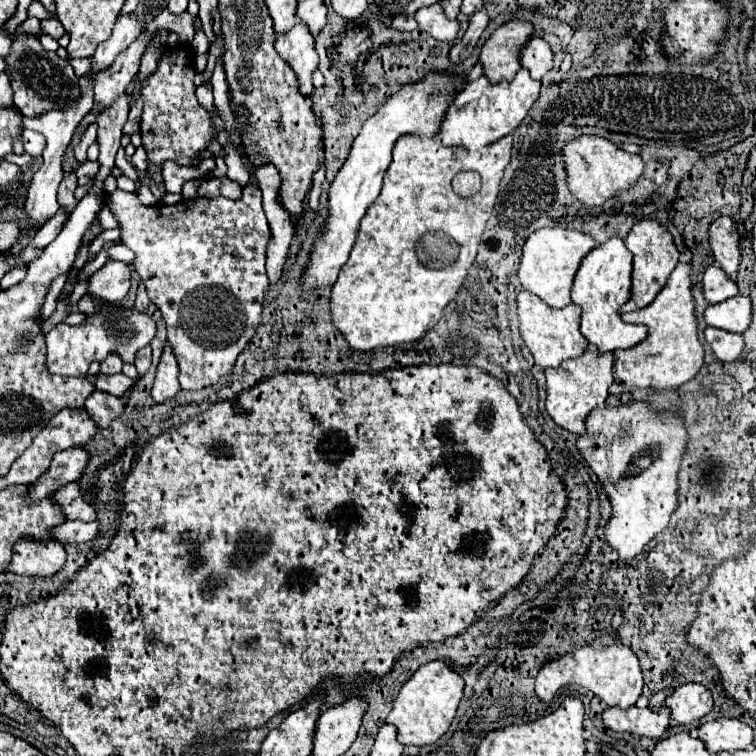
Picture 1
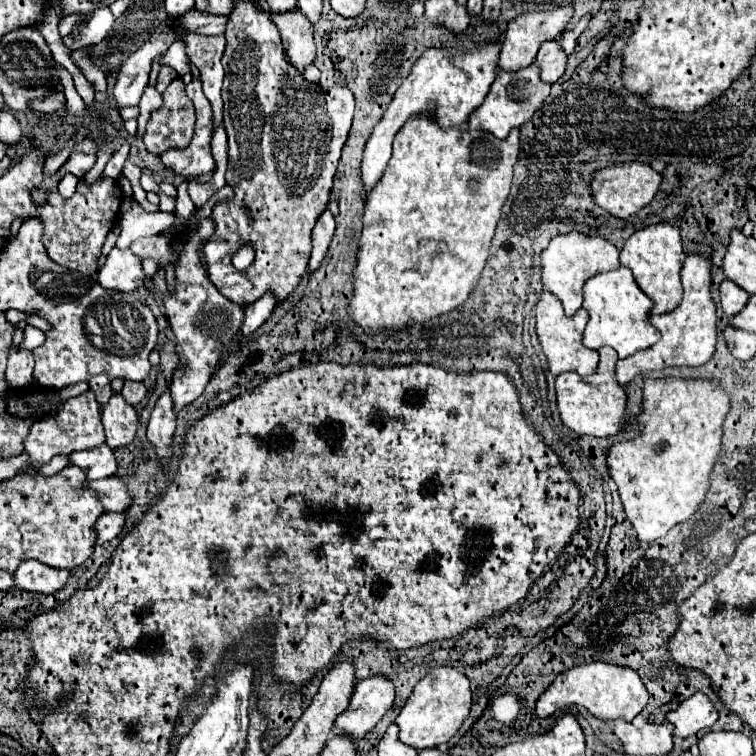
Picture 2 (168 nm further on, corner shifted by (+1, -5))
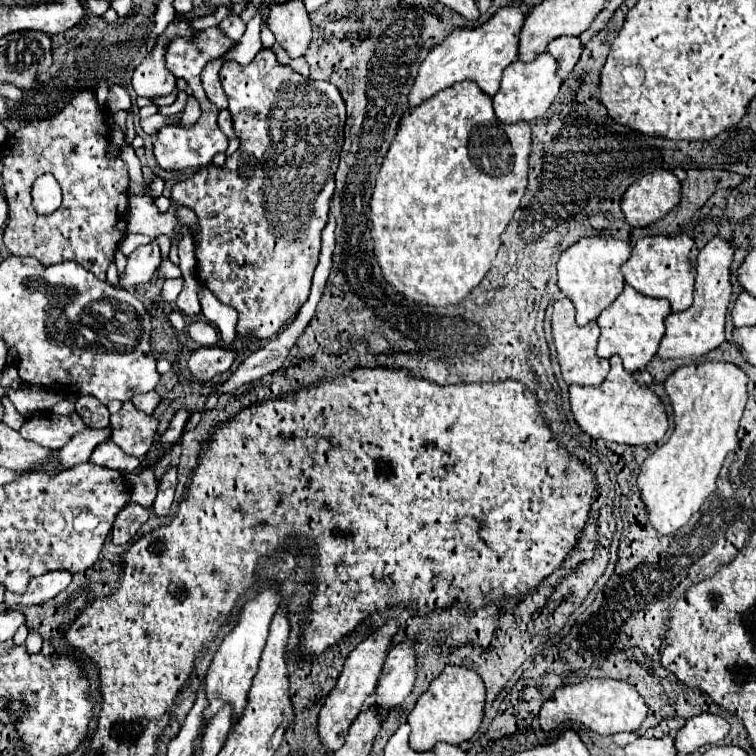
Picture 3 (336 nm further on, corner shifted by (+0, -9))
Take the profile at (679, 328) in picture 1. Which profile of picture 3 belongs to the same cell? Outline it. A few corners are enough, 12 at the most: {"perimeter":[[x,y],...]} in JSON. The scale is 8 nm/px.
{"perimeter":[[733,246],[699,250],[695,302],[665,318],[661,360],[699,360],[725,340]]}

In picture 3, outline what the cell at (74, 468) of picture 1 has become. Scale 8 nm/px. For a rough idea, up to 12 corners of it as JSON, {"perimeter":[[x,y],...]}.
{"perimeter":[[103,442],[91,462],[129,474],[139,460],[127,456],[117,444]]}

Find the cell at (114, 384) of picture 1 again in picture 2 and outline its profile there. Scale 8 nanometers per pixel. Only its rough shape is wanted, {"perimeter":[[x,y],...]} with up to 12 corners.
{"perimeter":[[126,382],[122,396],[132,406],[148,394],[142,382]]}

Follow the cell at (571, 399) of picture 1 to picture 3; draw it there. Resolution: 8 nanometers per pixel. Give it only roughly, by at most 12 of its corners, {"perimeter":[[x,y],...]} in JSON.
{"perimeter":[[611,356],[601,386],[569,386],[591,438],[649,446],[667,432],[661,400]]}

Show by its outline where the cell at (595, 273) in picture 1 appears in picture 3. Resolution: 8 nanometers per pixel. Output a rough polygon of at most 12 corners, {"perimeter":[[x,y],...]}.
{"perimeter":[[629,284],[597,316],[597,356],[645,368],[665,334],[667,300]]}

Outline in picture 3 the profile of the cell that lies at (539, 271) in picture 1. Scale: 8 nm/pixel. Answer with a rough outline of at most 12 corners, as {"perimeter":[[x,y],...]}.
{"perimeter":[[581,238],[557,262],[575,322],[595,320],[623,290],[631,248]]}

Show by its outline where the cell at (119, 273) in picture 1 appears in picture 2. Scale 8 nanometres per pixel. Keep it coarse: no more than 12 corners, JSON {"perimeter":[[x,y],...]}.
{"perimeter":[[112,248],[98,272],[110,290],[132,292],[144,284],[142,260]]}

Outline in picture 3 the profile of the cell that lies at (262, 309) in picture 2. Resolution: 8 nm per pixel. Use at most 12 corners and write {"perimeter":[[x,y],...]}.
{"perimeter":[[197,348],[189,370],[197,380],[215,378],[231,368],[237,350]]}

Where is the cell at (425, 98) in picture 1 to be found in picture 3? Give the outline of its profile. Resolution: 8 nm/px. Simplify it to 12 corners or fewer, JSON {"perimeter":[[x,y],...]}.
{"perimeter":[[497,10],[435,46],[407,98],[471,80],[487,96],[517,58],[525,10]]}

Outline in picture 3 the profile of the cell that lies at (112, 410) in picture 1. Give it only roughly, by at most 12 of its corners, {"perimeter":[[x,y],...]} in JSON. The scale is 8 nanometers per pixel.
{"perimeter":[[133,402],[111,416],[113,438],[141,458],[153,444],[157,420]]}

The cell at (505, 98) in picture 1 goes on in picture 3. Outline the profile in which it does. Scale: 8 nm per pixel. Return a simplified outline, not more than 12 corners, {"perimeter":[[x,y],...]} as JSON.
{"perimeter":[[549,52],[503,72],[493,110],[503,124],[545,116],[561,86]]}

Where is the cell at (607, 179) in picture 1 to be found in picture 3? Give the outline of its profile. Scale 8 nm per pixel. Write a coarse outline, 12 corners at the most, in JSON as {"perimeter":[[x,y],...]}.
{"perimeter":[[655,170],[621,196],[631,226],[661,220],[679,202],[681,184]]}

